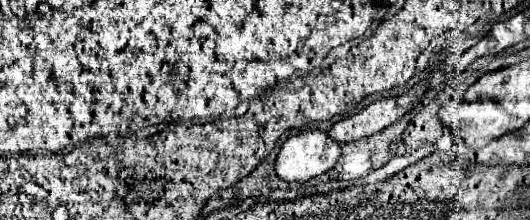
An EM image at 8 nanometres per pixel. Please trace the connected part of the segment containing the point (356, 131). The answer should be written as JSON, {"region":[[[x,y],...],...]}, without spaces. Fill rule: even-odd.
{"region":[[[421,81],[403,97],[393,97],[393,99],[381,99],[371,103],[367,109],[363,109],[359,115],[339,121],[333,125],[329,131],[331,139],[335,139],[339,145],[345,145],[349,141],[357,141],[363,137],[371,137],[379,133],[381,129],[393,125],[397,119],[401,119],[407,111],[413,109],[413,103],[417,101],[415,97],[421,97],[427,89],[427,81]]]}

